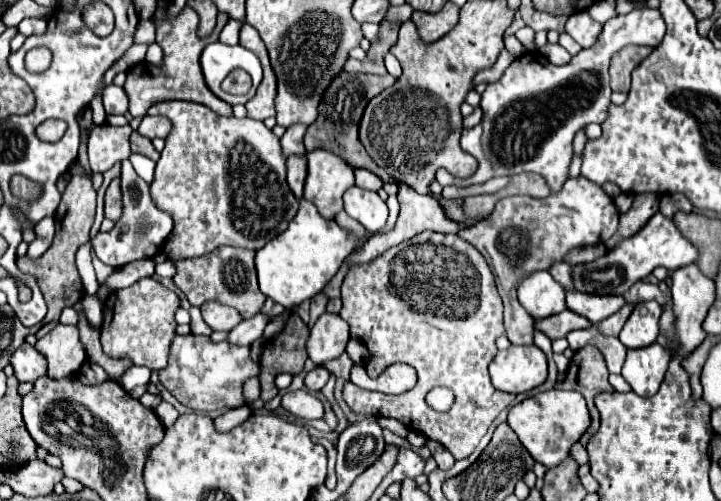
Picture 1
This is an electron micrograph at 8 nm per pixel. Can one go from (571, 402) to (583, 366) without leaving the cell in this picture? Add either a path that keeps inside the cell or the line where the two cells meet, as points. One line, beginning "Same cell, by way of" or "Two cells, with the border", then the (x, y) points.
Two cells, with the border (555, 388), (576, 391), (581, 393), (581, 395), (585, 398), (590, 415), (590, 425), (589, 428), (586, 430), (586, 433), (579, 439), (579, 442)

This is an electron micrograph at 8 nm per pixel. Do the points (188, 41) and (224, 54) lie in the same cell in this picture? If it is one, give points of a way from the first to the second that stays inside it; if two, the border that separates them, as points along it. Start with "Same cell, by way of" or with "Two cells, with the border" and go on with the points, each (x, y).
Two cells, with the border (218, 40), (214, 43), (209, 43), (203, 49), (203, 52), (200, 54), (200, 68), (203, 72), (204, 82), (207, 84), (207, 87), (213, 92)

